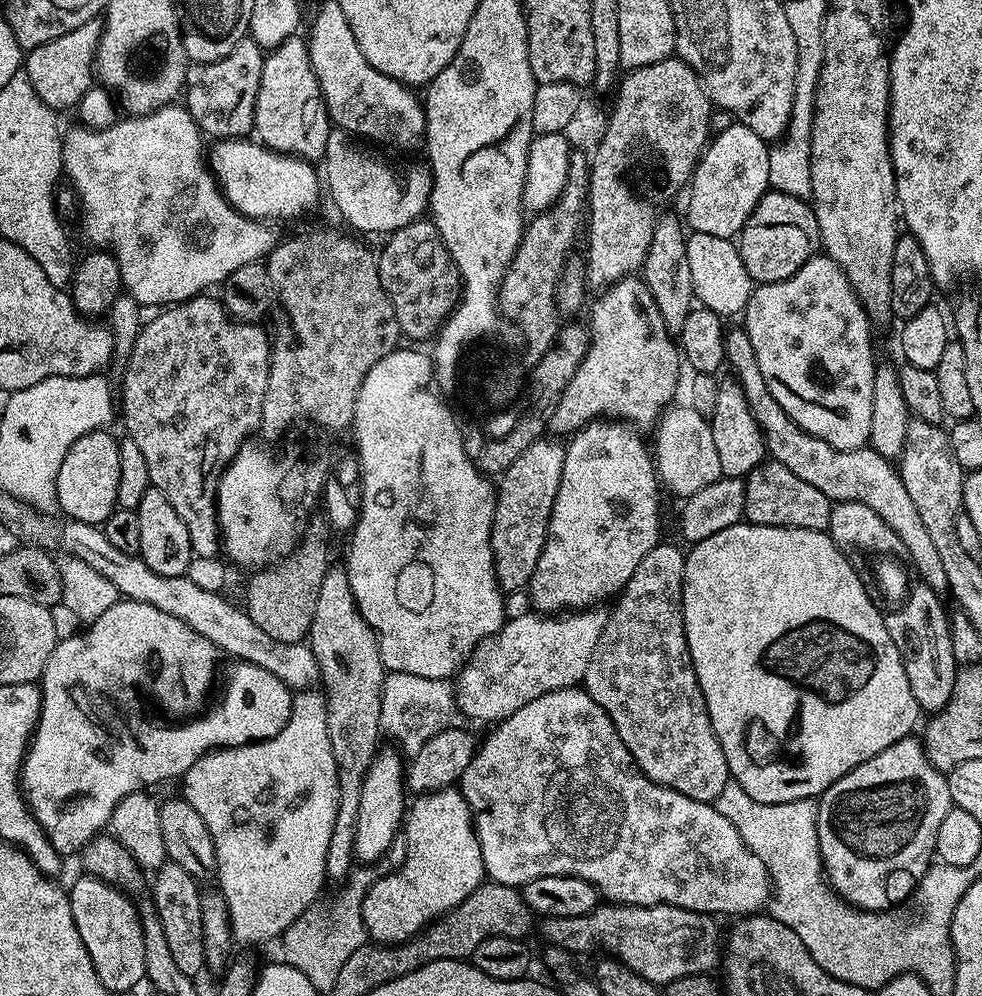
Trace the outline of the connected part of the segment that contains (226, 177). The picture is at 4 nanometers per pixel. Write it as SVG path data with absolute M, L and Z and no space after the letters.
M255 139L217 140L211 145L206 159L230 206L251 220L292 220L295 216L306 215L320 200L322 176L315 163L274 152Z

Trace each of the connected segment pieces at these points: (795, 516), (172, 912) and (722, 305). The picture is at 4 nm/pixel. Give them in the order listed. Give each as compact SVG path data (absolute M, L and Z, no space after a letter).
M765 459L748 475L743 477L745 490L745 504L743 519L750 524L762 526L774 526L775 528L805 528L822 532L827 529L832 513L833 501L810 486L810 482L802 482L798 474L790 474L786 466L782 466L776 460Z
M166 862L155 869L156 881L152 884L151 903L156 905L156 913L162 922L162 930L166 933L166 942L170 945L170 954L174 957L178 970L193 978L205 971L204 943L202 942L202 895L201 885L182 866Z
M692 232L686 239L686 262L690 262L690 282L695 299L722 318L739 317L752 296L754 282L742 266L740 249L732 240L714 238L714 234Z

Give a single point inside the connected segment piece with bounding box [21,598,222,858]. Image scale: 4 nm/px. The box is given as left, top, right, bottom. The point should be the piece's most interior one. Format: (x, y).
(88, 748)

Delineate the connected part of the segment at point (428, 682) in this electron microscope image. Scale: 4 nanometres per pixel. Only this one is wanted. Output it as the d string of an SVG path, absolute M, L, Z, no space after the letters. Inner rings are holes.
M399 670L389 671L385 675L381 729L400 744L399 749L405 755L415 755L430 738L442 730L461 727L463 722L464 715L457 706L455 687L449 681L422 678Z

